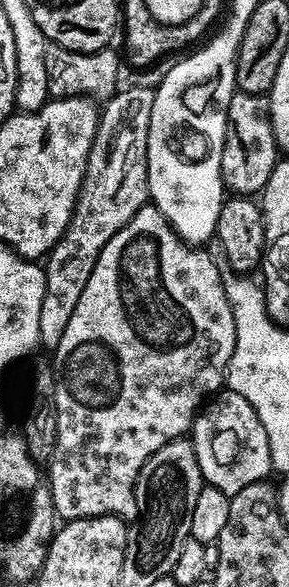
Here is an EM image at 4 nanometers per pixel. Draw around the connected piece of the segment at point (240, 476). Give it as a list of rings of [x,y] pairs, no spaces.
[[[230,390],[220,391],[196,415],[189,439],[195,449],[197,466],[204,481],[217,490],[234,494],[245,490],[245,486],[256,484],[258,480],[267,480],[272,475],[271,451],[265,426],[261,426],[257,410],[253,410],[253,406],[249,406],[249,402],[241,398],[241,394]]]

